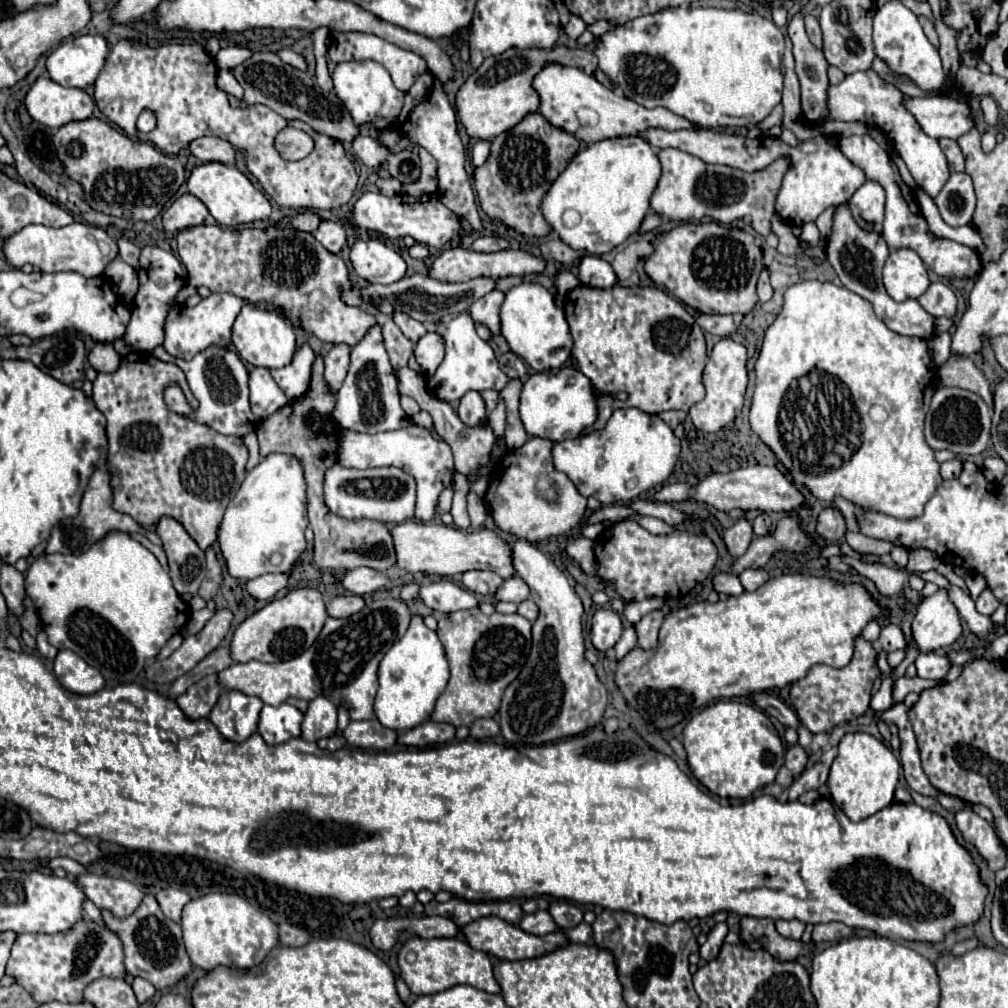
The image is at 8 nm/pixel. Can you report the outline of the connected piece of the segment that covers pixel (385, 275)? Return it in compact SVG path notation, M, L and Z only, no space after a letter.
M356 240L350 248L350 262L356 274L370 284L392 284L406 274L402 256L380 240Z

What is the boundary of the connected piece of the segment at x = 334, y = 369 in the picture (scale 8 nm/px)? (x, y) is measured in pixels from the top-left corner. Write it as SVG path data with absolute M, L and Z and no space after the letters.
M334 344L334 348L324 356L324 378L330 386L332 392L338 392L340 384L346 378L348 372L348 364L350 364L350 346L346 344Z

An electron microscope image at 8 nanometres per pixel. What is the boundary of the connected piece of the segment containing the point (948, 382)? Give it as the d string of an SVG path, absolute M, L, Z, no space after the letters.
M952 354L952 358L938 368L938 384L942 386L958 386L964 390L970 390L986 400L988 406L992 406L992 390L990 382L984 378L984 374L974 366L970 356Z

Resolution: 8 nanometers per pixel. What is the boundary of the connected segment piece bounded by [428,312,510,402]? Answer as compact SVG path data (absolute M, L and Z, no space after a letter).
M464 312L458 314L456 318L442 320L440 326L436 328L440 336L446 340L446 356L444 356L444 368L438 368L432 378L428 378L428 390L436 396L442 398L444 402L456 402L460 400L468 390L496 390L500 392L510 378L500 370L498 360L494 356L494 350L490 348L488 342L484 342L474 328L474 320Z

